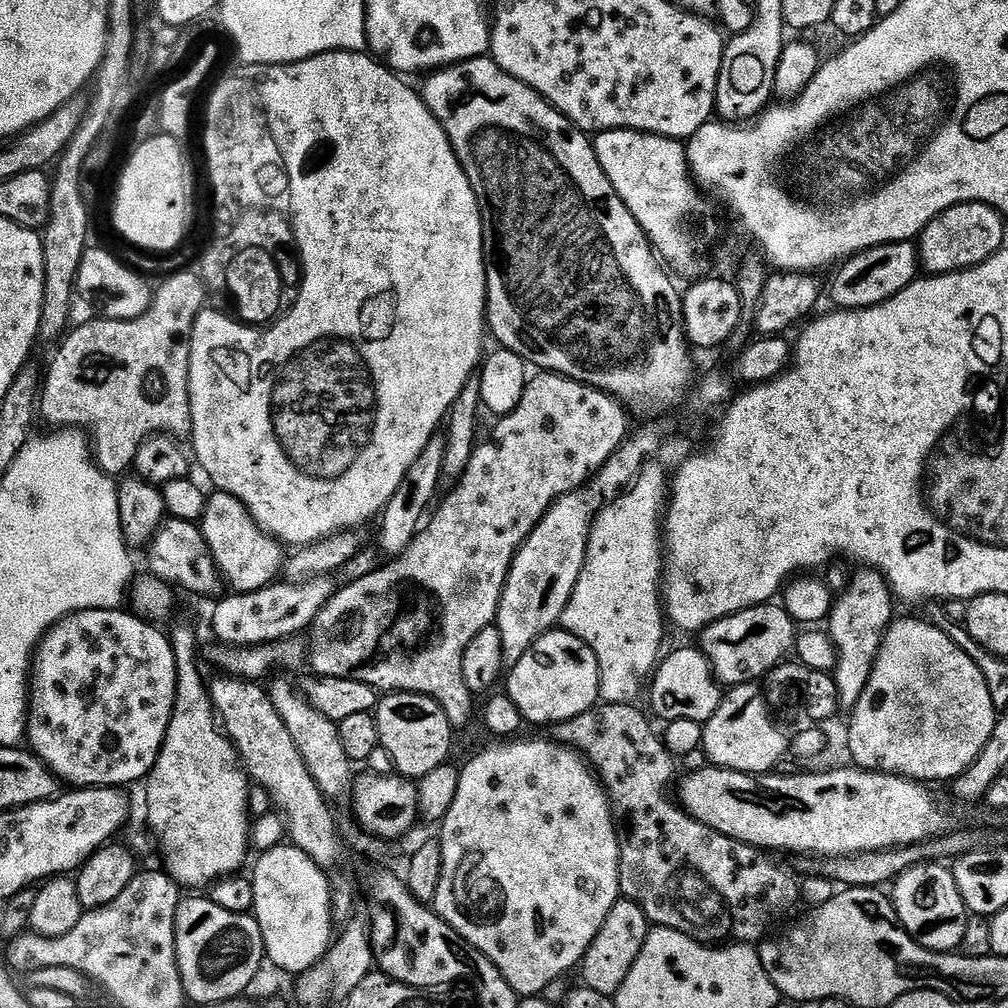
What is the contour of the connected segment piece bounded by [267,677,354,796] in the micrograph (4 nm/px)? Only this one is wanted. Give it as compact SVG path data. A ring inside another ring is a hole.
M275 677L270 682L273 683L268 686L268 696L274 703L275 709L278 710L279 716L286 722L287 730L290 731L290 736L294 738L294 742L321 792L326 796L349 793L354 784L353 773L350 774L352 761L342 747L339 725L326 718L309 703L297 685L295 687L286 678L277 678Z

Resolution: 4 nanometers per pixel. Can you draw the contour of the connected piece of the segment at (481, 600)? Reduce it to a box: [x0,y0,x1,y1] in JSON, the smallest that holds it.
[310,371,617,730]

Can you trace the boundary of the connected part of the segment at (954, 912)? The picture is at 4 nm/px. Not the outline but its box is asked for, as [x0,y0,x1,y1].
[890,862,970,953]

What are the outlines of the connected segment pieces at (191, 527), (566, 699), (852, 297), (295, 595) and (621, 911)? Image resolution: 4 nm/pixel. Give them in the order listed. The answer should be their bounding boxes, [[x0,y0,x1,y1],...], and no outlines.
[[146,519,221,597],[506,630,601,726],[832,242,918,310],[212,576,337,648],[582,898,650,997]]

